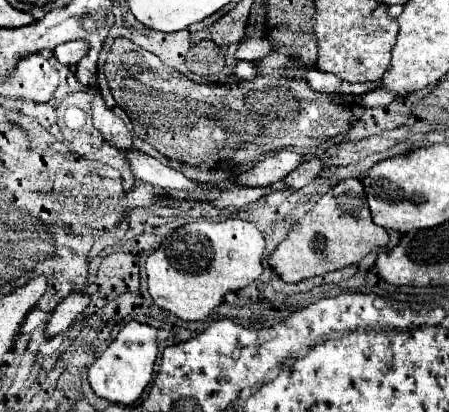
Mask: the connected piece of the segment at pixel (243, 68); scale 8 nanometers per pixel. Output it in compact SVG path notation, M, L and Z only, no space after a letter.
M238 62L232 70L234 76L238 76L240 80L252 80L256 78L256 68L252 68L252 62Z

